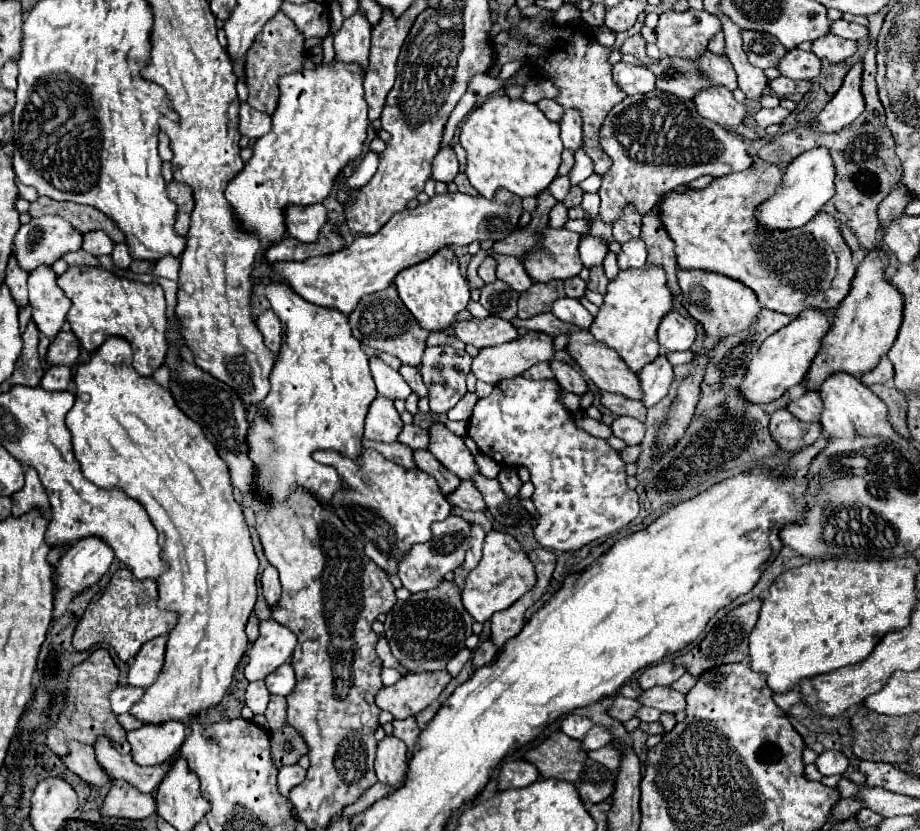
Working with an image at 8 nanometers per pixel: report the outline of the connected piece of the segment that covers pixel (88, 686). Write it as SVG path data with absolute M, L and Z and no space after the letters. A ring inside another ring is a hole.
M104 648L94 650L88 660L84 660L80 666L76 666L72 670L66 706L60 712L58 722L54 726L50 726L46 732L46 744L54 754L66 756L68 754L68 742L72 742L72 740L84 742L84 744L96 744L96 740L102 736L108 738L110 744L118 752L130 754L126 730L120 726L120 722L116 720L116 714L110 708L110 692L114 688L118 688L118 678L120 678L120 670L116 668L110 652Z

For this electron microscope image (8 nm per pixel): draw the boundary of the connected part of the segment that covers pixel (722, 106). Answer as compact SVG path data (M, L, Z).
M710 86L700 90L694 102L700 116L720 126L736 126L746 116L746 106L736 102L732 92L724 86Z

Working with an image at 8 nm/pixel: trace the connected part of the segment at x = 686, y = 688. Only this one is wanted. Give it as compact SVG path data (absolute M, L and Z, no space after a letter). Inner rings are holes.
M686 673L676 682L674 682L671 687L674 688L674 690L686 695L694 686L696 680L696 677L693 677L690 674Z

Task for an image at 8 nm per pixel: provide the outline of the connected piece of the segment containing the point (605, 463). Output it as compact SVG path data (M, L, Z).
M516 376L516 378L510 378L510 380L502 380L498 386L496 386L496 392L492 390L490 396L486 398L480 398L474 406L474 412L470 416L470 422L468 422L468 436L474 438L474 442L478 444L478 448L490 456L492 460L496 460L498 464L502 466L514 466L514 467L524 467L528 468L528 472L532 474L532 484L534 484L534 494L532 494L532 502L540 514L538 518L538 526L534 530L536 534L536 540L548 548L548 550L578 550L586 544L590 544L592 540L596 538L602 538L602 536L608 536L620 528L624 528L628 522L632 522L636 516L638 516L638 496L636 496L636 490L630 490L628 484L626 484L626 470L624 470L624 460L620 458L620 452L610 448L606 440L602 438L596 438L596 436L590 436L588 432L584 432L582 428L576 426L572 414L566 410L566 406L562 404L560 400L560 386L556 380L526 380L522 376Z

